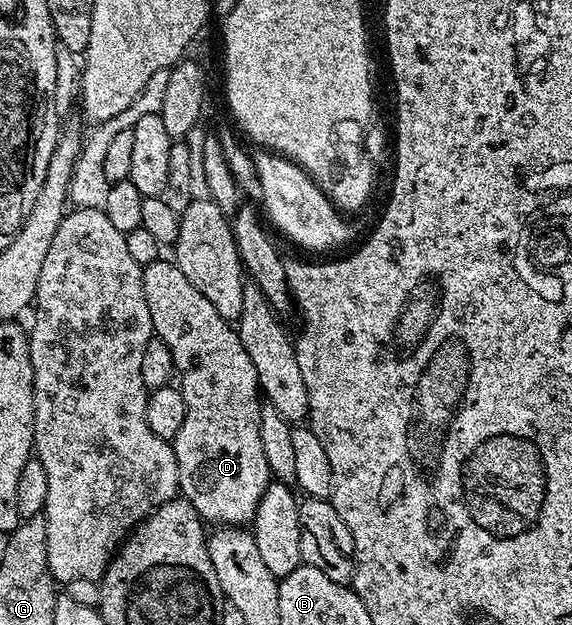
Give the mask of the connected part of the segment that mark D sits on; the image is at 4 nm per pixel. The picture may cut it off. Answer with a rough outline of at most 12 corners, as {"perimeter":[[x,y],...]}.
{"perimeter":[[171,259],[143,265],[186,398],[171,446],[209,525],[270,483],[239,331]]}

